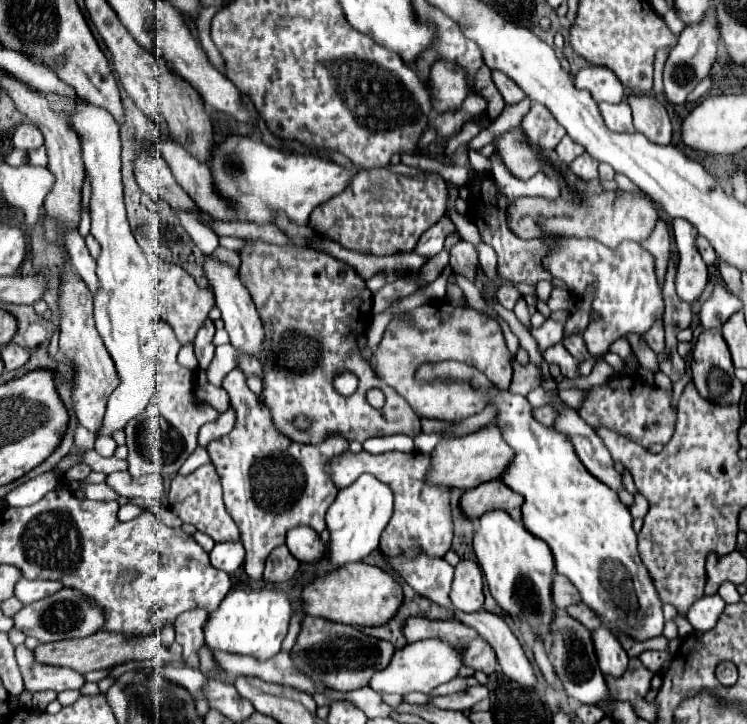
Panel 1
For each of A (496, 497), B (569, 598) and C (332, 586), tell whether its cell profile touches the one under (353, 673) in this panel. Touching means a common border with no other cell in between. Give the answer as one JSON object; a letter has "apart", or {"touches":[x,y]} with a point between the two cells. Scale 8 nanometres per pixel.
{"A":"apart","B":"apart","C":{"touches":[333,620]}}

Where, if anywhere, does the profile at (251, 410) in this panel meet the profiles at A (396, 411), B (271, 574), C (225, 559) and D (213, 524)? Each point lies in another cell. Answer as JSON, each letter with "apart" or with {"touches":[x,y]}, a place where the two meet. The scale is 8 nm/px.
{"A":{"touches":[291,439]},"B":{"touches":[267,558]},"C":{"touches":[244,553]},"D":{"touches":[236,524]}}

